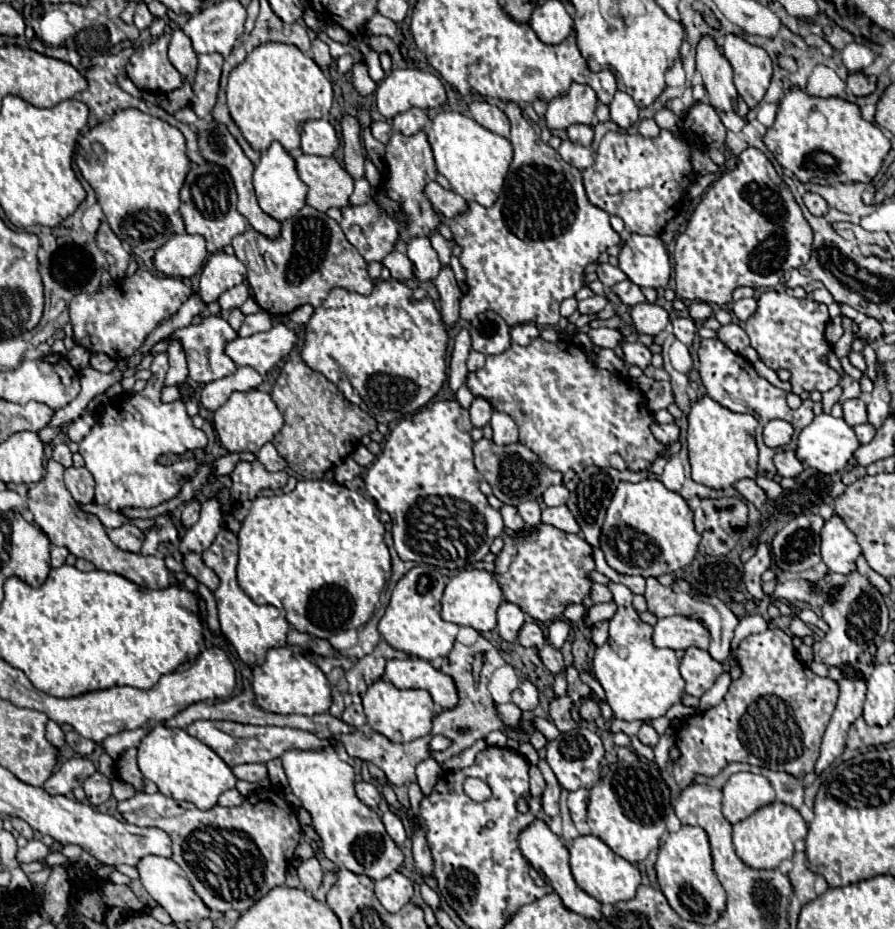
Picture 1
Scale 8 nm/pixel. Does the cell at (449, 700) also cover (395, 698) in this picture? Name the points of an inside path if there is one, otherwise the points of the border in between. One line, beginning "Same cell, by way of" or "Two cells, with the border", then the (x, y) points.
Two cells, with the border (384, 676), (396, 688), (427, 690), (437, 708)

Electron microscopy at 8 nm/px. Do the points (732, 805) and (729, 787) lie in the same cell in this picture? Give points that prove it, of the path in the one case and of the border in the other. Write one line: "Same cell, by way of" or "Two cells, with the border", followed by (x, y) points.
Same cell, by way of (729, 796)

